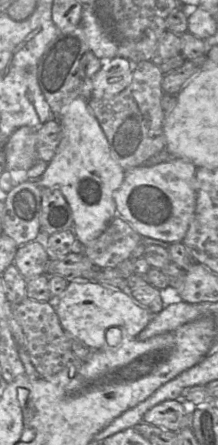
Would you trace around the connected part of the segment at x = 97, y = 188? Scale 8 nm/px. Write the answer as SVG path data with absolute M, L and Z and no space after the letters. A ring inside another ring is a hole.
M78 96L65 105L57 120L62 132L61 141L45 172L33 181L41 188L54 187L61 191L72 212L73 231L76 238L81 244L89 244L104 232L111 220L117 215L114 193L121 186L125 171L112 157L108 140L85 98Z

